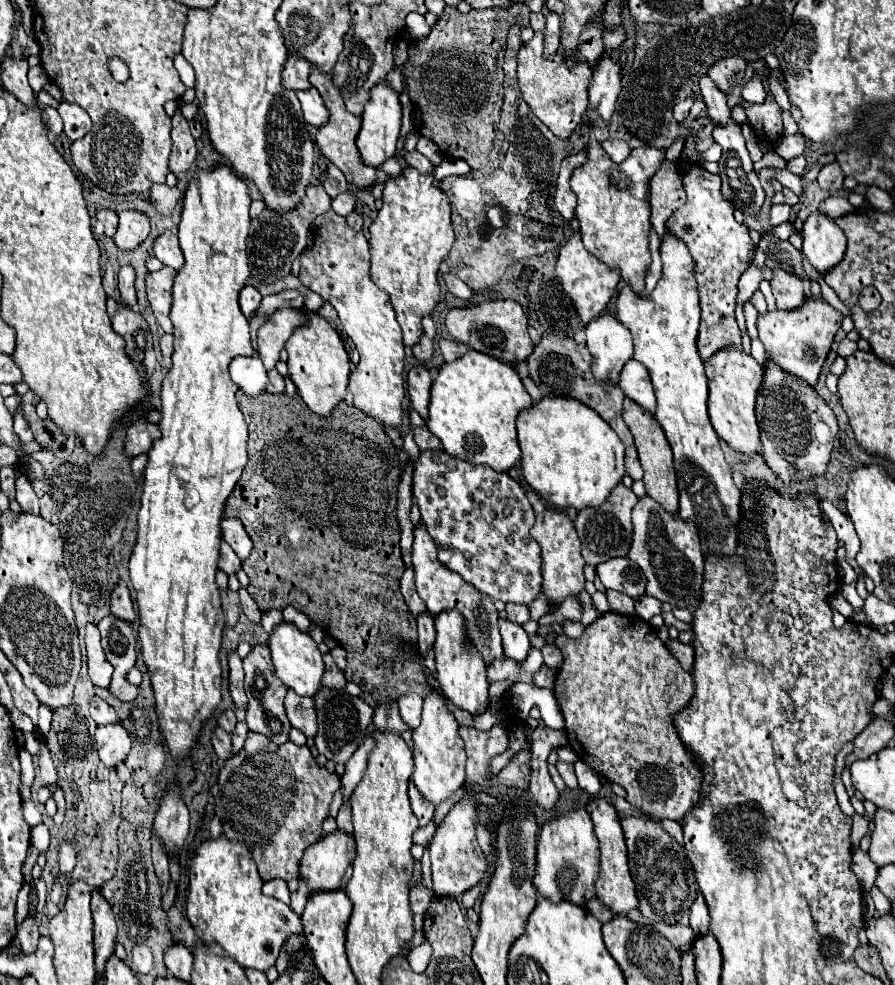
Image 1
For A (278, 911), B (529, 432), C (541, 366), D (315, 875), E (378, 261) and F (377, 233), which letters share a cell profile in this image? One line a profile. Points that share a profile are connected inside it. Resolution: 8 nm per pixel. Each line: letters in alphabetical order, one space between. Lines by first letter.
A
B
C
D
E F

